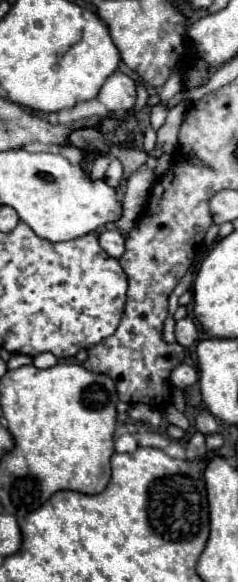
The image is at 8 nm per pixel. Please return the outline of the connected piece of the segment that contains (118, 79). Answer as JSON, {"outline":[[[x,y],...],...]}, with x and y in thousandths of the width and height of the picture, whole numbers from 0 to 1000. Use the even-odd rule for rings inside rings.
{"outline":[[[483,124],[466,127],[408,172],[458,189],[458,192],[534,192],[559,186],[567,179],[567,168],[576,168],[576,144],[550,131],[517,127],[517,124]]]}

